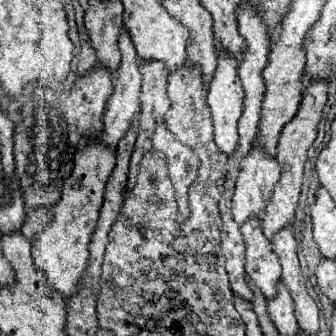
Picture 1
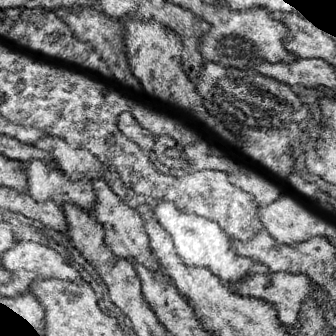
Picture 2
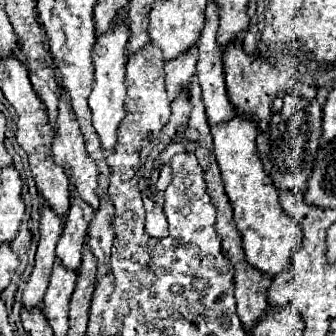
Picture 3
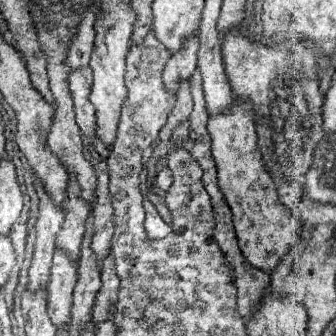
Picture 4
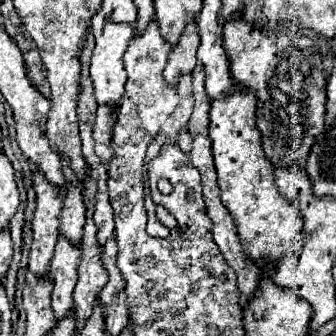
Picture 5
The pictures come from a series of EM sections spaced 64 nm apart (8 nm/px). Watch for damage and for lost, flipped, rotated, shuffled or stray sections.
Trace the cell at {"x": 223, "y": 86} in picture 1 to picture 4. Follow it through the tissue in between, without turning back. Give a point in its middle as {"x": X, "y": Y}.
{"x": 113, "y": 31}

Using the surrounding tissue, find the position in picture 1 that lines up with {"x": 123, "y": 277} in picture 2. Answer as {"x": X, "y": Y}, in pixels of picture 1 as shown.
{"x": 292, "y": 142}

